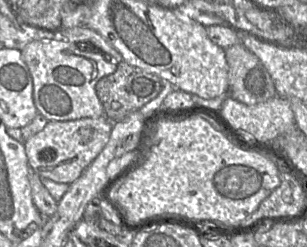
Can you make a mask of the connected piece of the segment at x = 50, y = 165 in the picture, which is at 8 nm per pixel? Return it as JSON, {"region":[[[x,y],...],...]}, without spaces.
{"region":[[[105,115],[97,118],[81,118],[69,121],[48,121],[37,134],[25,141],[25,152],[31,171],[41,179],[71,184],[91,164],[107,144],[113,122]]]}

